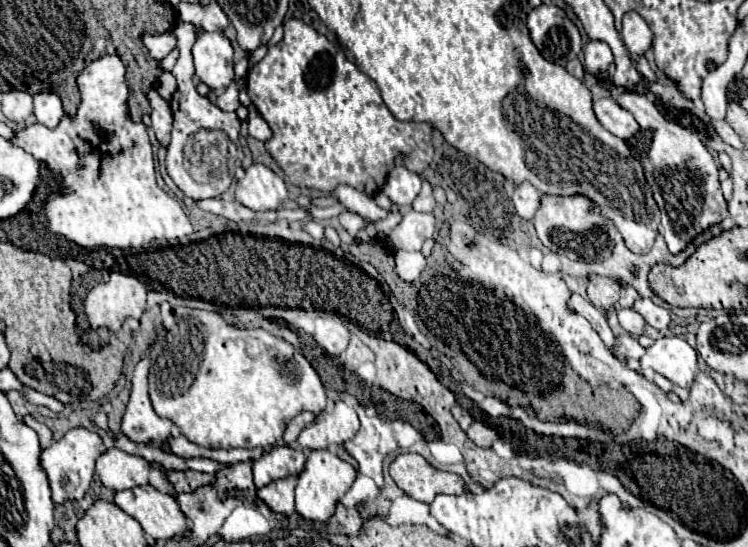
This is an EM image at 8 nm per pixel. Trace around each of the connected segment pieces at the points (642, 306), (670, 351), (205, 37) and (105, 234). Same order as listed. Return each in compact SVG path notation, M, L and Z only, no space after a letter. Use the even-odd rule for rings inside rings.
M637 298L635 304L633 304L633 310L639 312L645 322L657 330L665 330L669 326L669 310L653 304L649 298Z
M679 336L655 340L641 358L641 370L653 370L681 388L689 388L697 374L697 352Z
M203 32L193 46L195 74L211 90L227 88L233 80L233 46L221 32Z
M103 56L91 62L77 78L81 106L75 118L69 118L65 114L55 130L49 130L41 124L27 126L11 140L13 144L33 154L35 160L45 162L59 178L59 186L63 188L63 192L49 196L43 216L49 222L51 232L61 234L83 248L147 248L151 240L175 240L193 232L191 222L179 202L165 190L161 190L155 182L153 152L147 128L145 124L131 122L127 116L127 84L123 76L125 64L119 56Z

